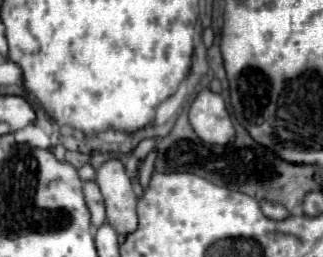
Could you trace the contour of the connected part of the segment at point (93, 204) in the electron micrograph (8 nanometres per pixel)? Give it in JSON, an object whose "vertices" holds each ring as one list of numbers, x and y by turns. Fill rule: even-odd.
{"vertices":[[87,181,83,187,83,193,85,193,87,209,91,213,91,223,95,227,101,227,105,223,105,205,103,205,103,197,101,197,99,187,93,181]]}

